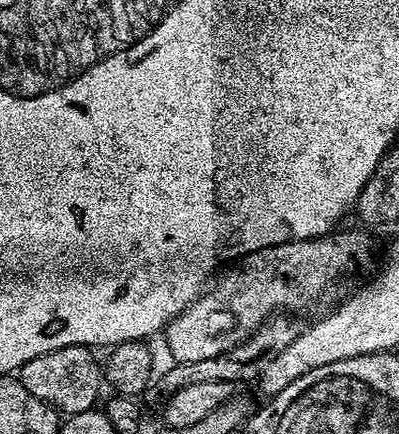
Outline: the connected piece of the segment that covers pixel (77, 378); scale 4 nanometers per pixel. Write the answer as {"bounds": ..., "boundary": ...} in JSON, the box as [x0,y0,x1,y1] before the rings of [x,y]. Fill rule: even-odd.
{"bounds":[20,344,104,418],"boundary":[[[73,344],[60,346],[60,350],[48,350],[48,354],[32,358],[32,362],[24,362],[20,369],[24,390],[66,418],[91,411],[97,405],[94,403],[102,392],[102,384],[104,388],[104,368],[90,352],[93,351],[87,345]]]}

